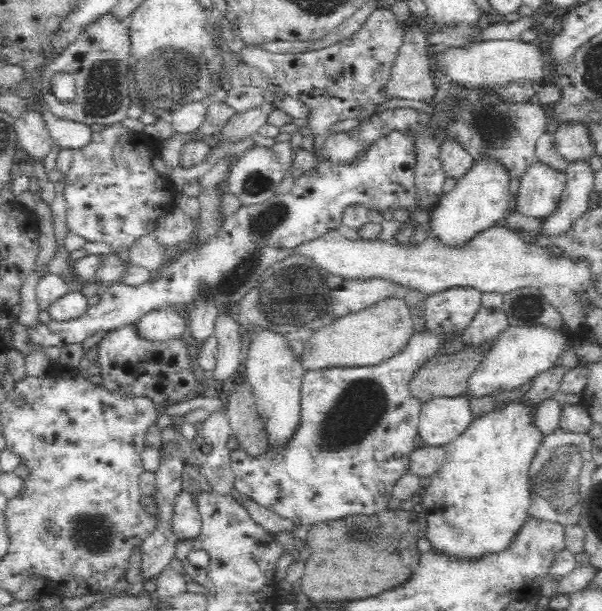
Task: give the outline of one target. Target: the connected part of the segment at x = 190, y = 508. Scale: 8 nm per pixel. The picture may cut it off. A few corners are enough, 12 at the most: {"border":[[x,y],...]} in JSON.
{"border":[[193,494],[176,497],[170,527],[179,541],[198,536]]}

